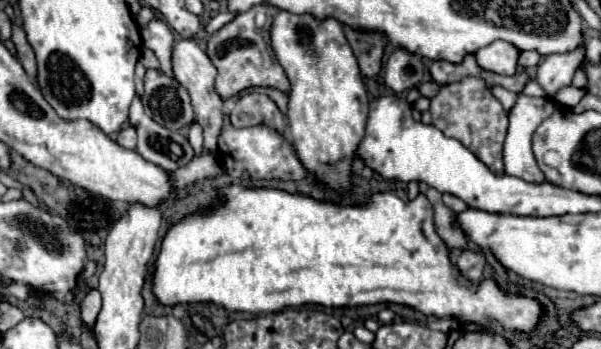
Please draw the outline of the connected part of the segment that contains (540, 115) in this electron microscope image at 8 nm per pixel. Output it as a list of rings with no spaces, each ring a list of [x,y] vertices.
[[[519,94],[515,106],[509,112],[509,132],[505,138],[505,146],[503,146],[503,160],[505,160],[505,174],[517,176],[525,182],[533,182],[533,184],[541,184],[545,180],[543,172],[537,168],[535,156],[531,152],[531,136],[537,130],[537,126],[547,120],[547,116],[551,116],[557,110],[555,102],[551,98],[533,98],[527,94]]]

